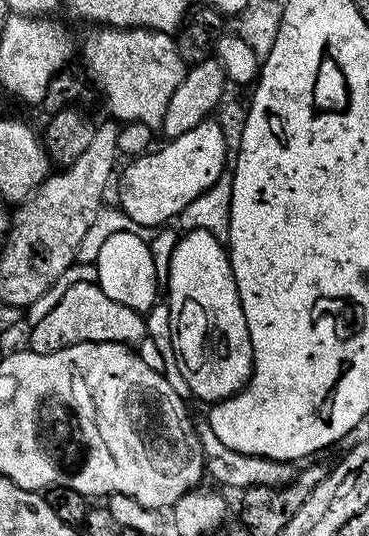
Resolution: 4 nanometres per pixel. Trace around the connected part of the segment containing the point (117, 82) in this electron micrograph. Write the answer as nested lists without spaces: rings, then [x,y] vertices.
[[[98,25],[90,30],[81,46],[81,58],[103,96],[106,113],[119,122],[135,121],[160,129],[166,105],[189,69],[173,43],[174,35],[120,26]]]

